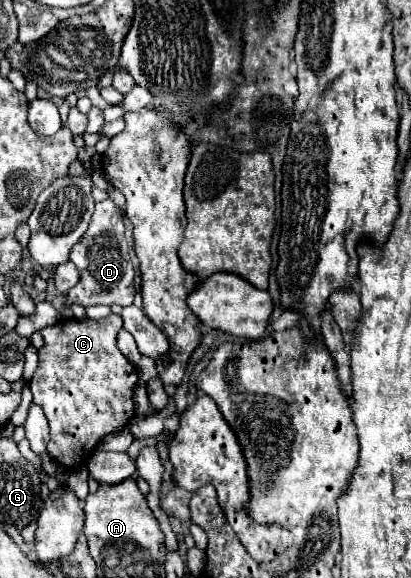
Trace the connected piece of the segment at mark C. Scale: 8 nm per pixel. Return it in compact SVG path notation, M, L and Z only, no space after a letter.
M111 313L105 319L59 319L55 325L41 329L45 345L39 349L39 367L31 381L33 403L41 405L51 429L49 455L63 467L75 469L83 465L99 441L115 429L125 427L135 417L133 389L137 383L135 367L117 349L117 333L121 331L121 317Z

